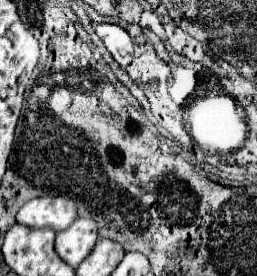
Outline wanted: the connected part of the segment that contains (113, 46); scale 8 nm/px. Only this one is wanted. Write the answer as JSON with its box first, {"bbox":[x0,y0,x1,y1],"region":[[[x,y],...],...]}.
{"bbox":[97,24,133,68],"region":[[[97,24],[97,36],[103,40],[115,62],[125,68],[133,60],[133,40],[119,24]]]}

